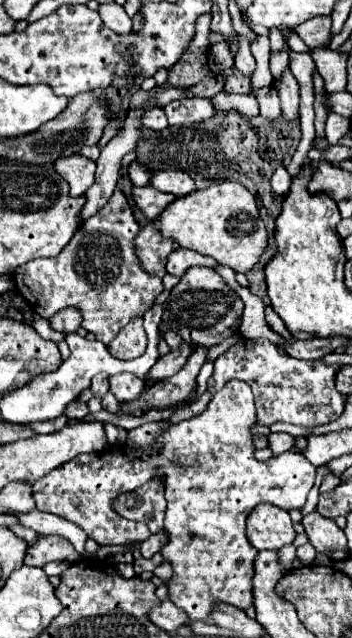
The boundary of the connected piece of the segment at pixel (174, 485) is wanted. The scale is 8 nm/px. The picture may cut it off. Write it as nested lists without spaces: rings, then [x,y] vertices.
[[[230,379],[218,393],[212,395],[208,407],[198,417],[176,423],[170,427],[154,445],[150,447],[128,447],[128,445],[112,445],[100,453],[84,453],[74,457],[72,461],[52,469],[48,475],[34,483],[34,499],[40,511],[54,513],[58,517],[70,519],[78,523],[98,545],[126,545],[146,541],[150,531],[144,523],[128,521],[120,513],[112,511],[114,501],[134,491],[154,475],[164,477],[164,496],[167,501],[164,526],[170,541],[162,549],[164,559],[172,563],[174,575],[168,581],[170,601],[176,603],[192,621],[206,619],[216,603],[234,605],[238,609],[248,609],[252,605],[252,577],[254,577],[254,561],[258,551],[246,539],[244,521],[248,513],[258,503],[272,503],[284,511],[302,509],[308,497],[308,491],[314,485],[316,467],[298,451],[286,451],[278,457],[270,457],[268,461],[254,459],[254,445],[248,429],[256,421],[254,411],[254,395],[248,383],[240,379]]]

